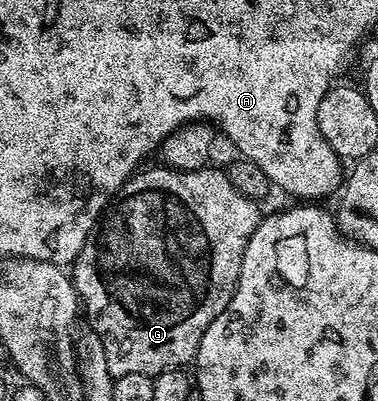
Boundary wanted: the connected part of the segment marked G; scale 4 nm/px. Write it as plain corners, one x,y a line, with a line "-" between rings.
155,165
147,171
141,170
132,176
119,195
112,200
104,209
104,214
96,220
96,226
93,227
88,235
88,240
82,245
78,253
76,262
71,268
70,275
74,280
74,286
79,299
88,310
88,319
91,330
95,331
97,337
102,341
102,349
106,353
106,365
108,372
113,379
126,377
126,373
146,373
153,377
161,375
164,371
175,371
184,369
195,360
198,353
198,345
210,329
210,321
230,305
232,295
236,291
236,282
240,280
240,266
246,253
246,245
250,241
252,234
258,229
262,212
261,204
257,200
246,197
234,189
234,185
228,179
223,170
215,171
212,165
209,165
198,171
174,171
170,167

